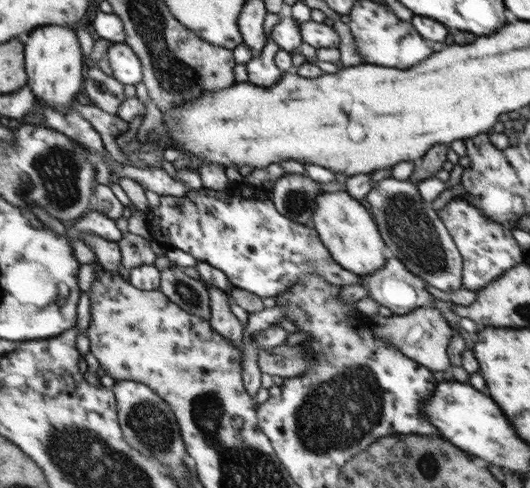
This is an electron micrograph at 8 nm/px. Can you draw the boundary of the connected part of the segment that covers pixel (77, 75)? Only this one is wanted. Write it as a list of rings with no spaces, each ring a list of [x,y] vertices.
[[[43,26],[41,30],[33,30],[33,34],[29,34],[29,40],[25,42],[25,70],[29,70],[29,88],[37,100],[41,100],[43,105],[47,105],[48,108],[55,111],[71,105],[71,102],[75,100],[75,94],[79,92],[81,80],[83,80],[81,78],[83,62],[79,62],[81,52],[79,52],[77,38],[71,29],[69,27],[61,28],[61,26]]]

